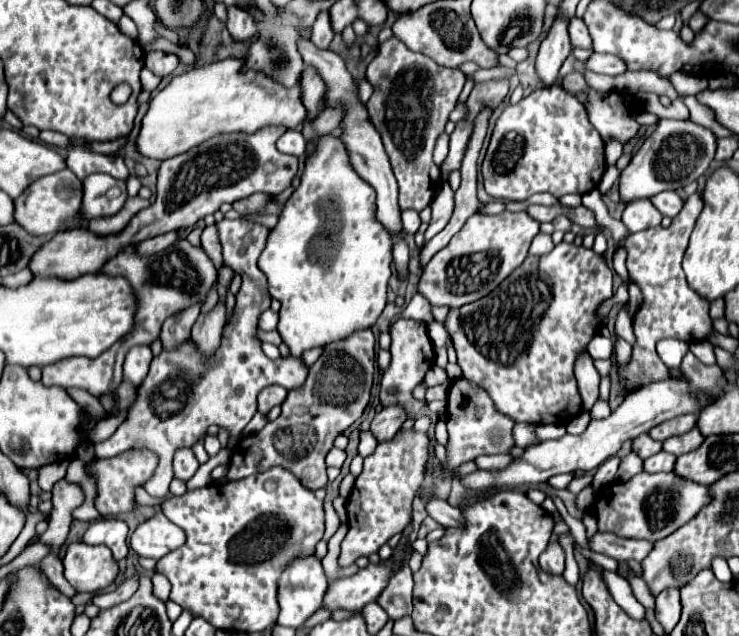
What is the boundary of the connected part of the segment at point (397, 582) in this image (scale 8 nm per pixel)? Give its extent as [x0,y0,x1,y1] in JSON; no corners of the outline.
[377,522,413,620]

